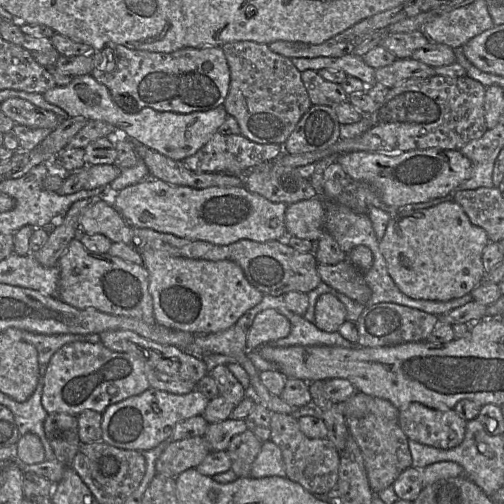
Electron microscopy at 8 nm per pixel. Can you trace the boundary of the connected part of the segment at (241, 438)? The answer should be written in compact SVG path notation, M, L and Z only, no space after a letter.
M249 429L231 439L227 452L232 461L231 470L237 477L251 476L251 468L261 451L262 443Z

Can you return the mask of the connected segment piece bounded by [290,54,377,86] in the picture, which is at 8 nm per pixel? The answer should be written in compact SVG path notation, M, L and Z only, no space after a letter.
M355 54L342 57L317 57L317 58L290 58L293 65L299 70L342 70L348 76L360 79L365 86L373 86L377 83L375 70L367 65L363 58Z

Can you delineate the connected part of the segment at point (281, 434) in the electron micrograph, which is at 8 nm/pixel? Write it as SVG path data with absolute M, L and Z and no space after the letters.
M272 413L270 440L281 449L286 478L301 485L313 495L326 495L336 487L339 452L328 438L309 438L301 431L298 420L291 414Z

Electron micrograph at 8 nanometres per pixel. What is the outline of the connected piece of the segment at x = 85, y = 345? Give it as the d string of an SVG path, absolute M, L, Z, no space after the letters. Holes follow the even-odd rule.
M72 342L57 350L49 361L44 374L42 405L48 413L66 413L76 417L85 410L103 413L109 405L149 389L151 370L156 369L139 356L112 351L101 342ZM110 385L117 388L113 395L107 392Z

